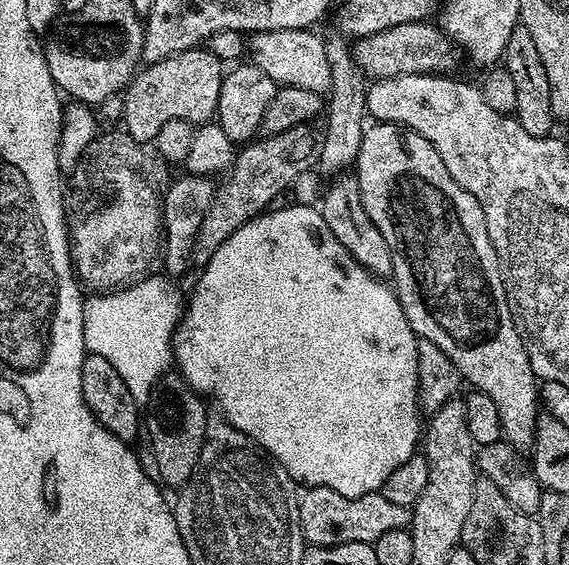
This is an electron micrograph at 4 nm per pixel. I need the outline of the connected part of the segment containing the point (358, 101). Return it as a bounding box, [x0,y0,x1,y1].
[319,33,368,177]

